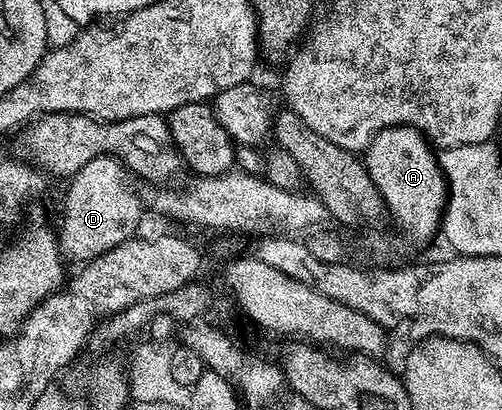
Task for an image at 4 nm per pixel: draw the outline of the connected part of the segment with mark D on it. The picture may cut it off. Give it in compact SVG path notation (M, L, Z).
M100 155L69 180L65 191L65 216L59 228L59 244L62 256L80 261L93 260L112 247L127 242L134 235L141 221L141 201L133 187L130 172L120 159Z

